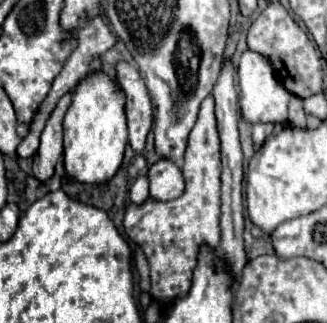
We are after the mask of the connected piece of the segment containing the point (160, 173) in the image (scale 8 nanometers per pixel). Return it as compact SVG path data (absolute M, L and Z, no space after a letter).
M160 159L148 169L148 181L150 197L156 201L172 201L184 191L184 177L180 167L168 159Z

